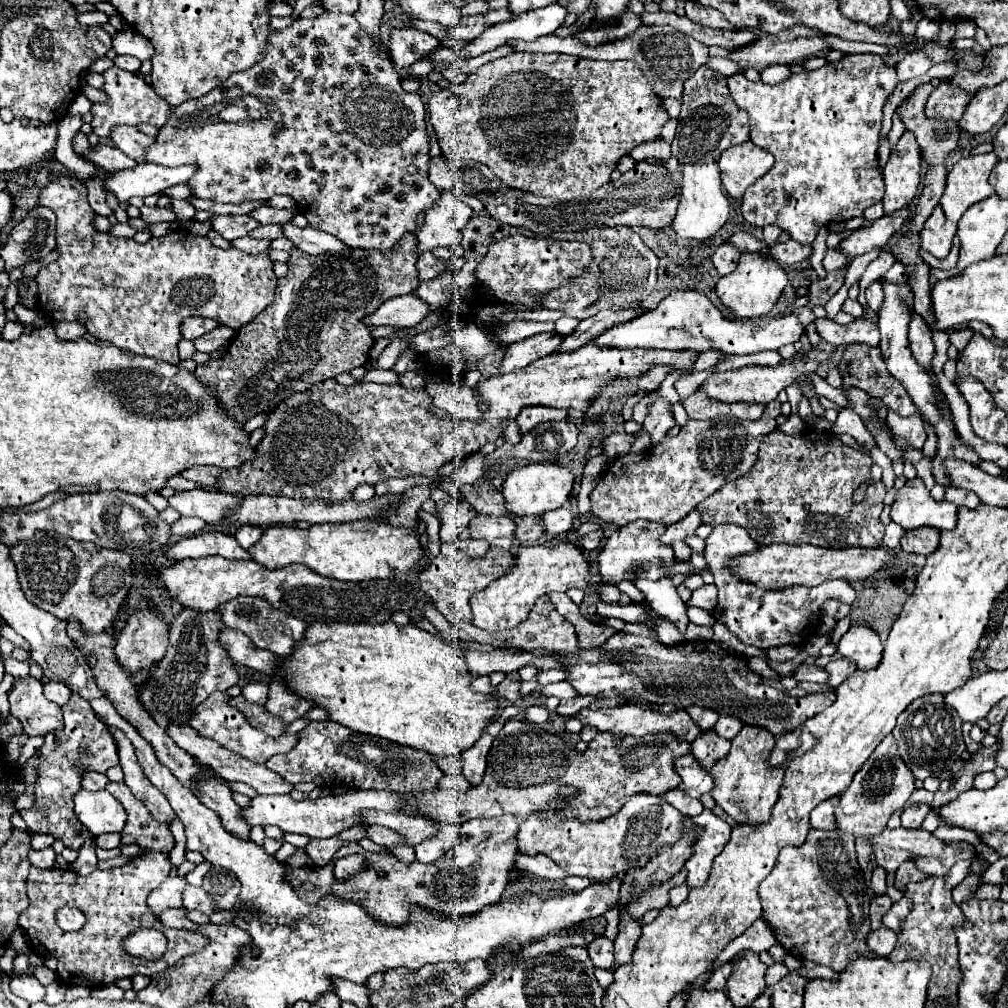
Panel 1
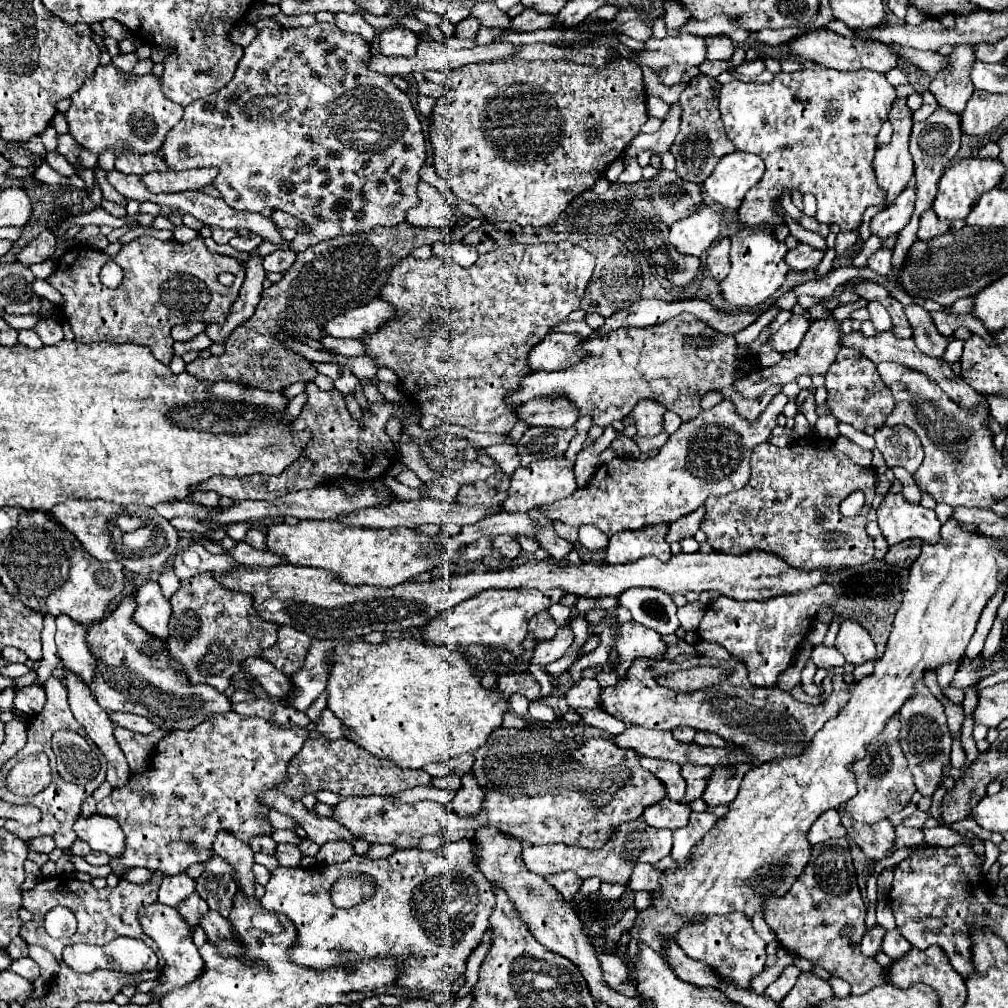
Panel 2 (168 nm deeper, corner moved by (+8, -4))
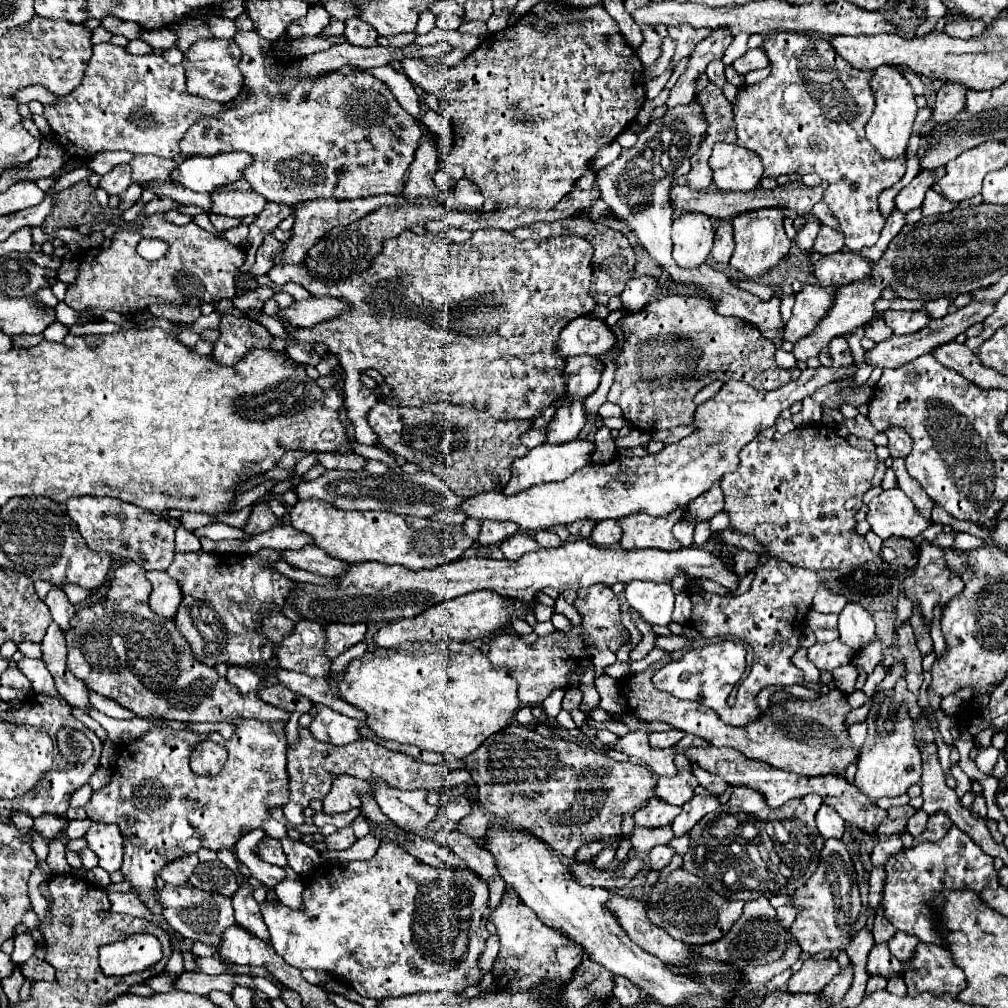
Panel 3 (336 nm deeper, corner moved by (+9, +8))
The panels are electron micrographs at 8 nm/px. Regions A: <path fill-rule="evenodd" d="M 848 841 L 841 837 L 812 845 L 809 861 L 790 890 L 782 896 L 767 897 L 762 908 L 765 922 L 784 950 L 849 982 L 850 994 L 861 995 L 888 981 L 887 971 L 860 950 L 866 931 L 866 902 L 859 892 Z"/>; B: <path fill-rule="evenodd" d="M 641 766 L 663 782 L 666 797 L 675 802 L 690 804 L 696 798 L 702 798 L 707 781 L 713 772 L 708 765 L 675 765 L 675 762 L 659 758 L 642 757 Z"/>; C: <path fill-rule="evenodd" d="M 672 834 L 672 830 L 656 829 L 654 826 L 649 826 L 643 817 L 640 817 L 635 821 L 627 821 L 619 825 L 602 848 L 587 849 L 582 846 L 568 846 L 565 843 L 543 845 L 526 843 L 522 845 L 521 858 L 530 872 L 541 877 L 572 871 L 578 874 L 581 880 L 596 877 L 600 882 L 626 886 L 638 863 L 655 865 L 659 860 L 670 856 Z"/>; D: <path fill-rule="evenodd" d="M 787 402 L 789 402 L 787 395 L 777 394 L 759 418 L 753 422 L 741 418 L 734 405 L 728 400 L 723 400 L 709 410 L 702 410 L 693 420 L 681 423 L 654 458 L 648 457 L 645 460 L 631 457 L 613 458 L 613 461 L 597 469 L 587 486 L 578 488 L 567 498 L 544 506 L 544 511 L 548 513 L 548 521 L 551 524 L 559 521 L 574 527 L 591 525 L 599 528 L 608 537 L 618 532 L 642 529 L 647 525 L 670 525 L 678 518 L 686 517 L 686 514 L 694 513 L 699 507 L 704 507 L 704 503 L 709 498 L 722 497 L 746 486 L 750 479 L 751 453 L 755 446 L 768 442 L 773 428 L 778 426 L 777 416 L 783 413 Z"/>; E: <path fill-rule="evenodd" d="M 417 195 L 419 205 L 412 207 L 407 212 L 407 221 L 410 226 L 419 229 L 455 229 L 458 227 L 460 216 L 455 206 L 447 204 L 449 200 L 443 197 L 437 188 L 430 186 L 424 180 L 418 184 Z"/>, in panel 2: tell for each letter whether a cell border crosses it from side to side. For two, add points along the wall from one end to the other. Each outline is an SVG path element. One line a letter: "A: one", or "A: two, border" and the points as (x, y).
A: one
B: two, border (681, 767), (680, 773), (685, 782), (682, 801)
C: one
D: one
E: one

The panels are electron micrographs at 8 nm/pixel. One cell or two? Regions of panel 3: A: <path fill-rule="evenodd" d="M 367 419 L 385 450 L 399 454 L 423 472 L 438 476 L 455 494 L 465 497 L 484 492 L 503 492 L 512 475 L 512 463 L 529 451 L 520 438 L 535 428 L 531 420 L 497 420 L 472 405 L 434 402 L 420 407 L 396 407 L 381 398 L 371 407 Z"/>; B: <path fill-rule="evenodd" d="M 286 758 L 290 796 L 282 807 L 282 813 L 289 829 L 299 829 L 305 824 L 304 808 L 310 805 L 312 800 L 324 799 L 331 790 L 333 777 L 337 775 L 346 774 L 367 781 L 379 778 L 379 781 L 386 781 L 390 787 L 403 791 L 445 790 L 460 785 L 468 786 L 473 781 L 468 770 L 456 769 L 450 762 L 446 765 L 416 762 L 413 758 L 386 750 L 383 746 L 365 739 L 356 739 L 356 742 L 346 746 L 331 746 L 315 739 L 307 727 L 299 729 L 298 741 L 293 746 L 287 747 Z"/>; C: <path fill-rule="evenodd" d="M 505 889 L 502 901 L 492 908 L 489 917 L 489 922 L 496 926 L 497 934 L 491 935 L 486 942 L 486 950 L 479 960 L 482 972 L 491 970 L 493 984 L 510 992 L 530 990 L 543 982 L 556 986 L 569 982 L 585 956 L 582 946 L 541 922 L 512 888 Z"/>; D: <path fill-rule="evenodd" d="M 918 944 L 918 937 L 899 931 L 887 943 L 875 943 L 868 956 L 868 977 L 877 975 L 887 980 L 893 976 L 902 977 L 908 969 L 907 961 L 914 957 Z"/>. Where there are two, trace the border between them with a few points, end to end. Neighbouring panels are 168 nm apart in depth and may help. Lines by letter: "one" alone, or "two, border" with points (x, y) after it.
A: one
B: one
C: two, border (497, 934), (498, 953), (491, 969)
D: two, border (887, 943), (889, 951), (897, 959), (903, 960), (906, 963)

